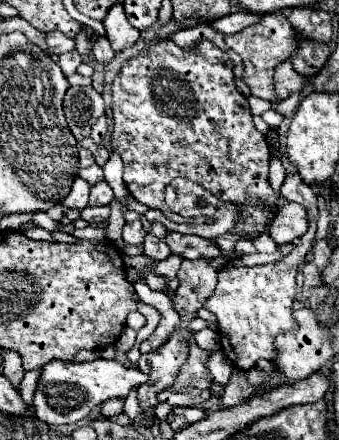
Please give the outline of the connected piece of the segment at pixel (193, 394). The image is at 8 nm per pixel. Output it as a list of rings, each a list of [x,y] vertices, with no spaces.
[[[190,336],[190,354],[178,372],[178,380],[172,388],[158,392],[158,400],[170,406],[194,406],[206,402],[210,398],[210,382],[212,374],[206,368],[210,352],[198,348],[194,336]]]

